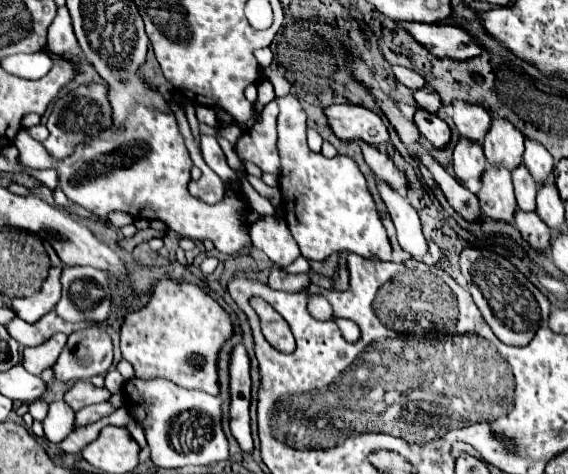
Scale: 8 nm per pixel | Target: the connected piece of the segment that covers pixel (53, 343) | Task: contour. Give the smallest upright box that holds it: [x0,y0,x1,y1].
[24,333,66,375]

